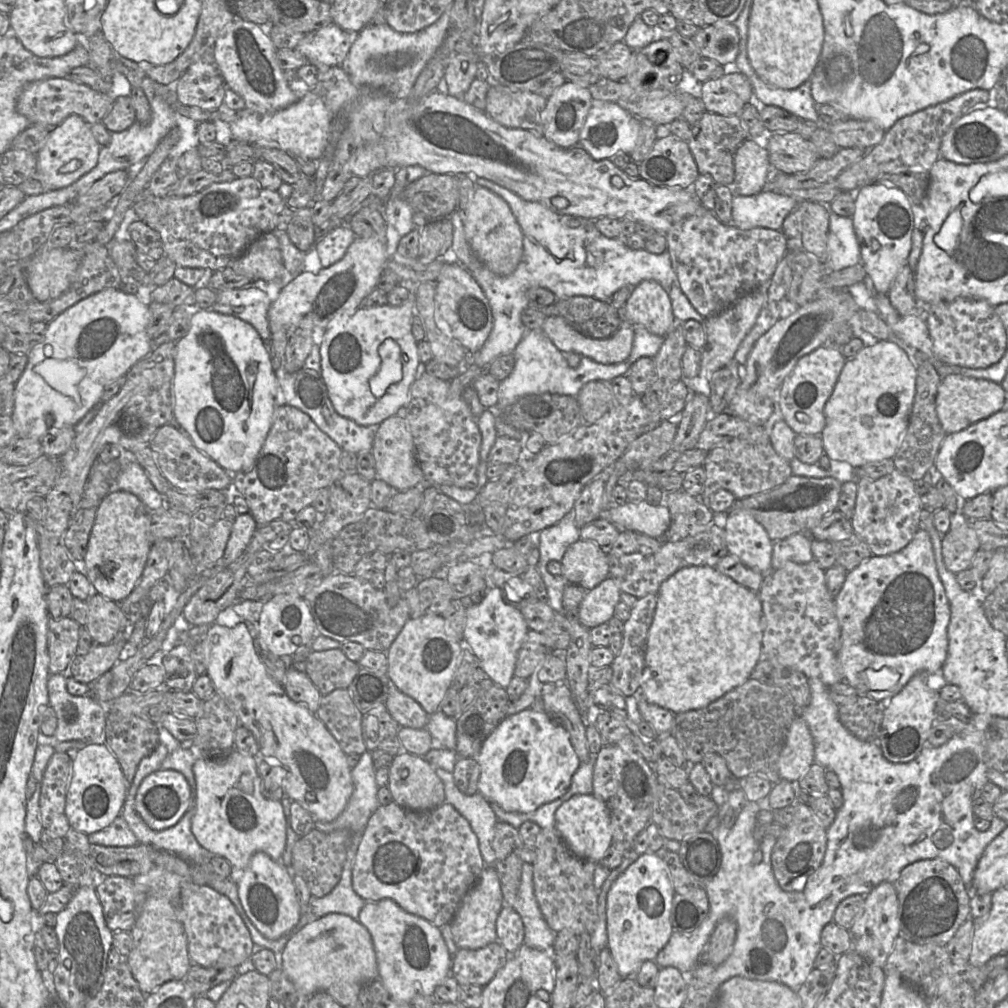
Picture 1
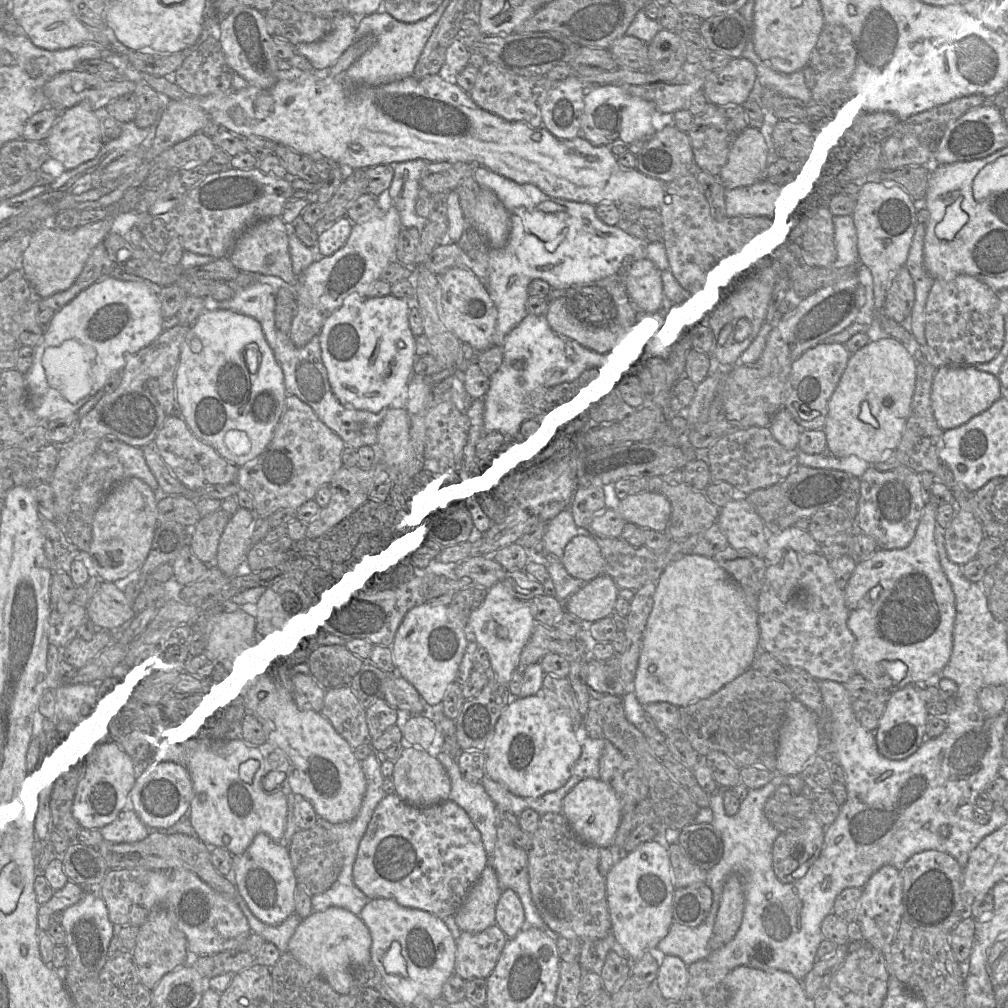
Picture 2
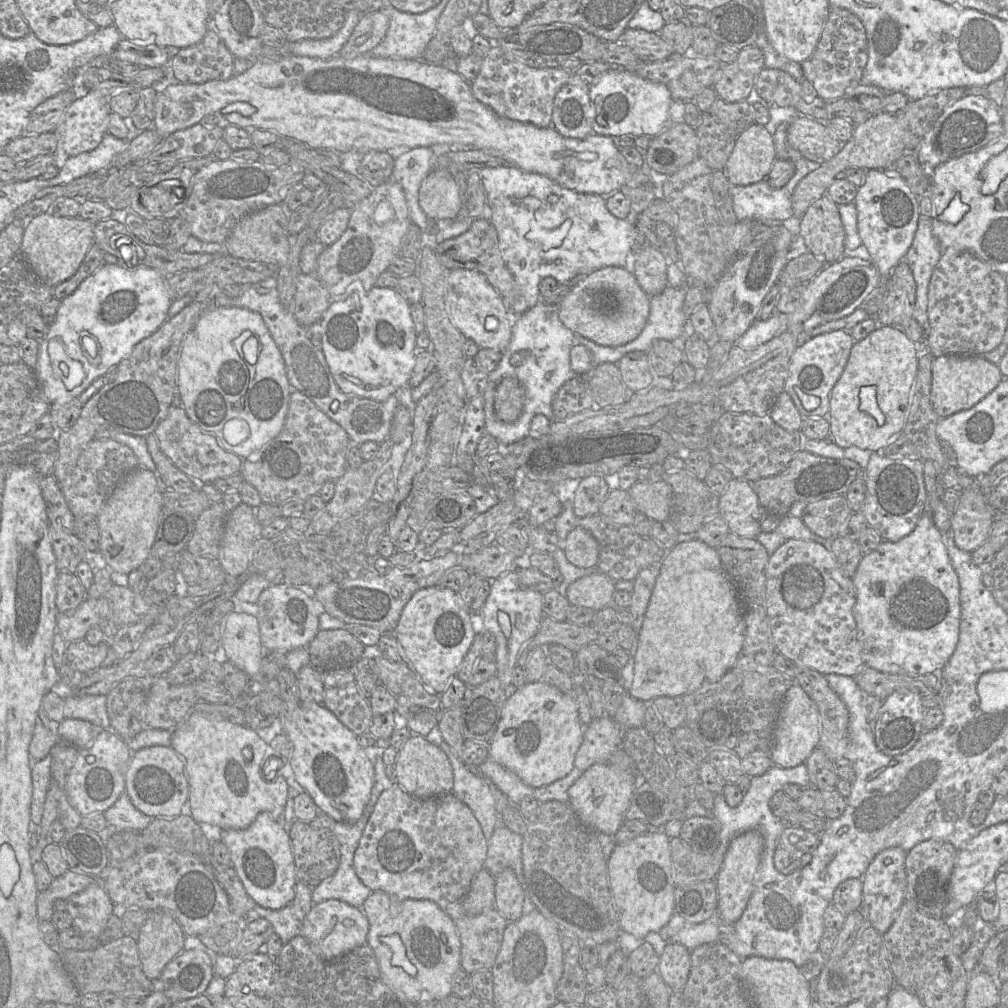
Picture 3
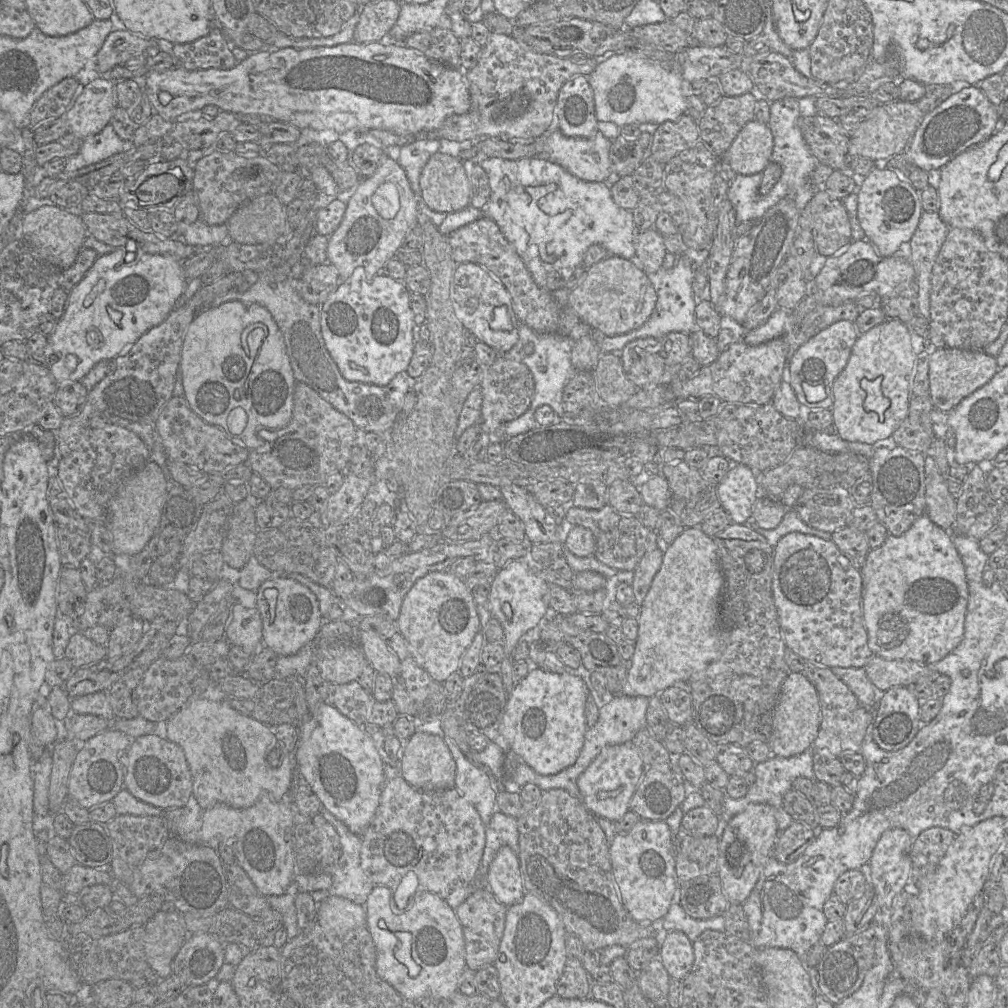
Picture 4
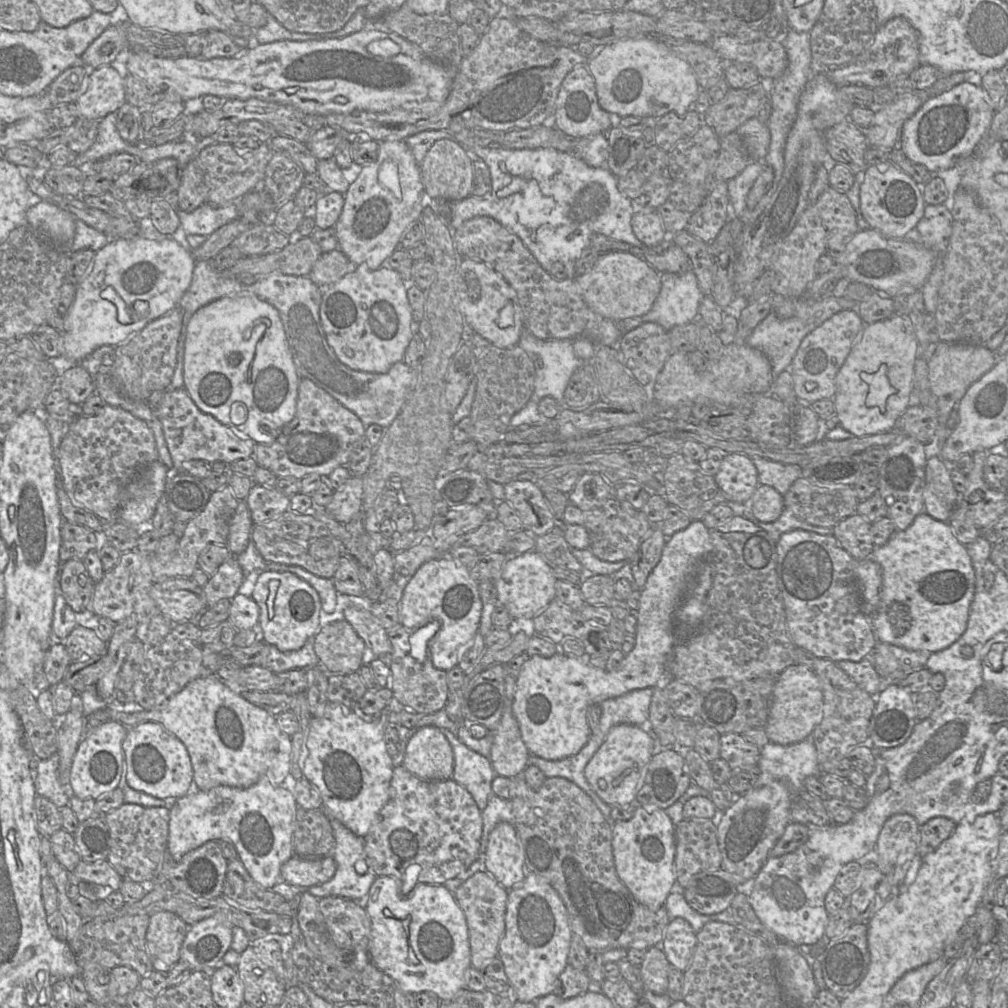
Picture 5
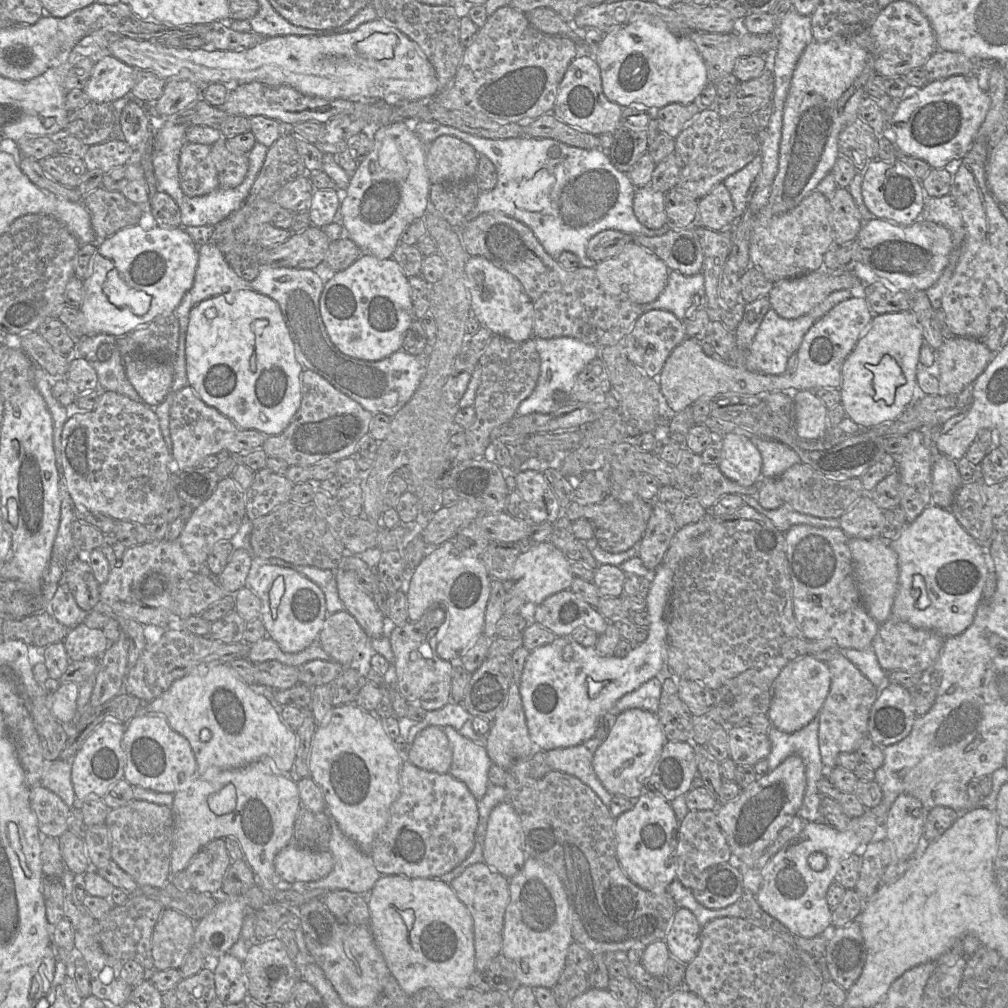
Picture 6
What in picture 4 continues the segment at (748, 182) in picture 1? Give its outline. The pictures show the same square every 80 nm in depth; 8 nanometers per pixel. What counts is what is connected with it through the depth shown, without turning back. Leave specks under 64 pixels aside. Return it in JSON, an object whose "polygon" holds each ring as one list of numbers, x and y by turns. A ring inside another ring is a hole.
{"polygon":[[755,119,738,133,725,159,737,175,761,173,771,162,774,140,768,124]]}

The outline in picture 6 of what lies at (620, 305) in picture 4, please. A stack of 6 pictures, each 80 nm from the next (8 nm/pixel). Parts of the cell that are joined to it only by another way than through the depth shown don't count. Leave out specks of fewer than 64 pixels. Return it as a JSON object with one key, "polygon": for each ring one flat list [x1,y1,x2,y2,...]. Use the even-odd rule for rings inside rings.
{"polygon":[[627,245,619,254,597,263,595,271,605,292,641,305,650,304,661,295,670,273,661,259,636,245]]}

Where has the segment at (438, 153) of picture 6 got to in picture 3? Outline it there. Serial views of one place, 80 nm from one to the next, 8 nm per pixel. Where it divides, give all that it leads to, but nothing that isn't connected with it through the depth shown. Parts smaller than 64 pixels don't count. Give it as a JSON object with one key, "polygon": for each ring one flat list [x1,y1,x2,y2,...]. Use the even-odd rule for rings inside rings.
{"polygon":[[433,169,422,181,418,202,432,219,453,219,463,207,454,175,445,169]]}

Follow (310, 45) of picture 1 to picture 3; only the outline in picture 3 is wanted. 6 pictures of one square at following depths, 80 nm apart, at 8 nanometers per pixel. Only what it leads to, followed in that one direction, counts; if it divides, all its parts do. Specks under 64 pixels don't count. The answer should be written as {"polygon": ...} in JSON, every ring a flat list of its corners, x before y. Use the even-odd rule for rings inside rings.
{"polygon":[[351,10,346,13,344,25,335,35,319,40,304,39,297,42,287,41,285,46,278,50,291,51,291,53,298,56,321,59,328,59,339,55,362,15,363,14,359,10]]}

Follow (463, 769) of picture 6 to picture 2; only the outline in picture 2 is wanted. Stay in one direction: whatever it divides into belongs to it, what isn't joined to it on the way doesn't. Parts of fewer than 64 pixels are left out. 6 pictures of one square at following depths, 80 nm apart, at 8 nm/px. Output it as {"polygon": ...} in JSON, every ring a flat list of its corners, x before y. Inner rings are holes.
{"polygon":[[443,751,437,755,451,780,449,799,462,807,481,834,485,851,490,856,497,841,495,803,481,782,469,782,461,774,458,763]]}

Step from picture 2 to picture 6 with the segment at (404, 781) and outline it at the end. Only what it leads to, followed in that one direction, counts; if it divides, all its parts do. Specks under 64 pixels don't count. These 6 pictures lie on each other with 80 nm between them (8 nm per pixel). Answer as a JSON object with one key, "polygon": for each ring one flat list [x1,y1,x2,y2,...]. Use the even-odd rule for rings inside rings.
{"polygon":[[429,726,414,739,407,752,407,761,437,773,449,773,453,750,443,728]]}

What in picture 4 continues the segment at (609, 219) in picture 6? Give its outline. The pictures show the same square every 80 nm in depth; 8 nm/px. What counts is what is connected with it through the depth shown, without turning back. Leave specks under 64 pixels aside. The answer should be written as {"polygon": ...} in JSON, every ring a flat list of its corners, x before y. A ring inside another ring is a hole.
{"polygon":[[541,156,517,160,492,157,484,159,480,165,489,179,491,192,488,202,482,209,468,205,447,213,439,226,441,234,448,236,487,216,514,246,540,288,546,287,546,278,552,271,558,272,564,282,568,281,594,244,604,246,609,255,625,259,635,257,633,212,615,204,610,182,582,181]]}

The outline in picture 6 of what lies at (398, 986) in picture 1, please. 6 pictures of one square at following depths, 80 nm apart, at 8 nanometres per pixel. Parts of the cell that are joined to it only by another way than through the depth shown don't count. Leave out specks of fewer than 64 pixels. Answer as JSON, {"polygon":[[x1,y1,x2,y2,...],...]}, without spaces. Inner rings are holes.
{"polygon":[[381,876,367,895,367,903,375,943,391,975,408,996,422,989,431,989,442,1001,452,1002,470,988,470,978,476,971,474,924,469,910,449,883,439,878]]}

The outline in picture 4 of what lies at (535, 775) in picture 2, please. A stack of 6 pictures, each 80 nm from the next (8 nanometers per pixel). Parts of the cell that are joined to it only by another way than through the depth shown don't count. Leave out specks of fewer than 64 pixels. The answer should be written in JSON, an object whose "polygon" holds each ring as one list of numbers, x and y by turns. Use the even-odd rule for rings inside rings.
{"polygon":[[532,666,507,699,500,734,494,741,506,753,512,751,541,775,554,775,573,765,587,731,585,704,589,689,575,672,553,673]]}

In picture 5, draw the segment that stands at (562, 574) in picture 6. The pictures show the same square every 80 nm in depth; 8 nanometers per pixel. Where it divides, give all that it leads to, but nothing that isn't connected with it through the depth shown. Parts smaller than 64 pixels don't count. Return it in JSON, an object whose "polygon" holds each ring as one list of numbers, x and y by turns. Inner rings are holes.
{"polygon":[[531,550,518,556,508,556,508,561,494,584,498,593,498,602,505,606,515,620,534,619,546,609,556,598,556,582,551,567,539,553]]}

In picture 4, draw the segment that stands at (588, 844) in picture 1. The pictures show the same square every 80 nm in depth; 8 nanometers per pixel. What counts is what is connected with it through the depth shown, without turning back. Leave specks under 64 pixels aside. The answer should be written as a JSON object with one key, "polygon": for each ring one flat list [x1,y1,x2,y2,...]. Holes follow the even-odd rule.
{"polygon":[[631,741,605,746,578,777,577,786,585,806,596,817,614,822,629,811,630,801,644,775,643,761]]}

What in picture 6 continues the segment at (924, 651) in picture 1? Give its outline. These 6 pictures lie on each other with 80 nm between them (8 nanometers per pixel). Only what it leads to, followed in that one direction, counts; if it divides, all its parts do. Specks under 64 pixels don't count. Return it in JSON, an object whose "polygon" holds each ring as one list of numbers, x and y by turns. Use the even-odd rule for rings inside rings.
{"polygon":[[928,506,900,536,889,541,899,566,899,584,892,606,892,619,914,627,934,631,944,638,961,634,973,622,975,611,982,601,982,590,987,575,986,553,981,543,970,536,950,509]]}

